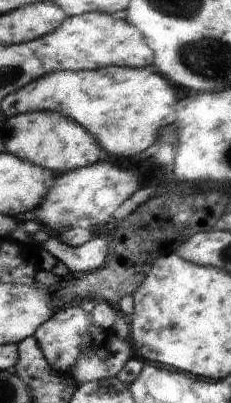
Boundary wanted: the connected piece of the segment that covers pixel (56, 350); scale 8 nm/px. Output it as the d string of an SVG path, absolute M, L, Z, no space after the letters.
M68 306L55 311L52 320L40 326L35 336L52 366L67 374L80 356L82 333L92 325L90 313L80 306Z

